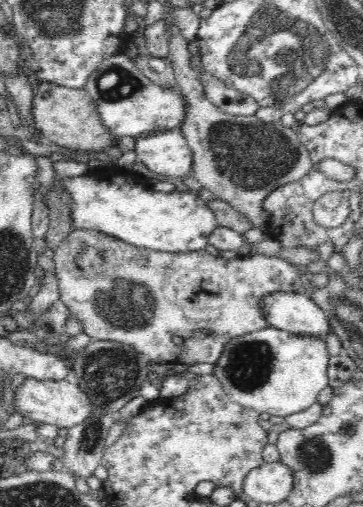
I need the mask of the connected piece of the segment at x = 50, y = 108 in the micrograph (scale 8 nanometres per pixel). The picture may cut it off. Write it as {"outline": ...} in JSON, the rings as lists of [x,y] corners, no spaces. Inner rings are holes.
{"outline":[[[40,82],[34,87],[31,112],[34,125],[42,133],[42,137],[64,149],[100,153],[114,146],[112,140],[116,137],[104,127],[97,106],[85,88],[68,88],[56,83]]]}

